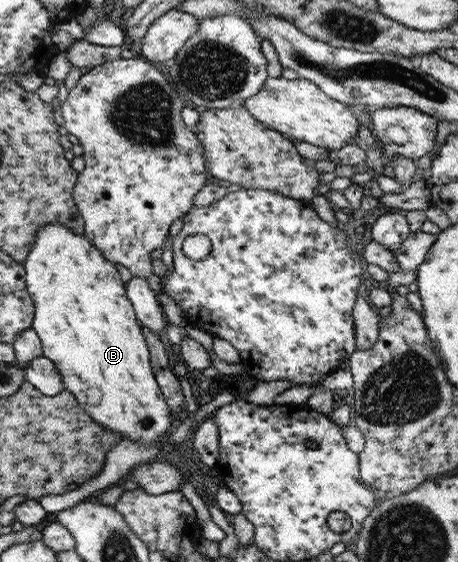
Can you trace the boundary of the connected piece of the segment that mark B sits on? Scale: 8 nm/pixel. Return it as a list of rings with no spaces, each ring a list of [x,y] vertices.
[[[65,225],[42,226],[36,232],[35,240],[36,244],[23,264],[27,272],[28,295],[36,307],[32,329],[40,338],[42,355],[52,360],[60,372],[63,390],[76,397],[76,402],[97,425],[140,444],[152,444],[156,440],[165,442],[175,418],[169,412],[170,406],[162,388],[155,382],[146,338],[135,320],[129,297],[125,296],[125,284],[119,278],[117,268],[103,258],[85,233],[80,234]]]

